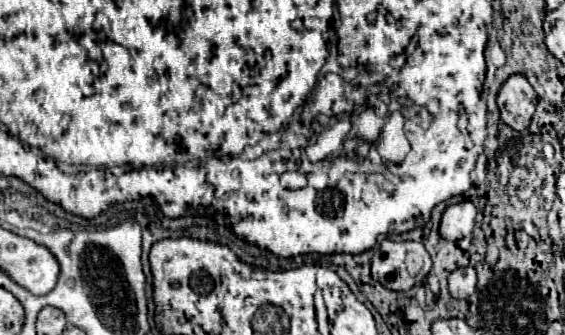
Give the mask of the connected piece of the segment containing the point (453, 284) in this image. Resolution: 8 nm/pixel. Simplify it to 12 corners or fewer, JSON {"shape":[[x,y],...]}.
{"shape":[[474,267],[456,269],[448,279],[450,295],[468,299],[476,291]]}

